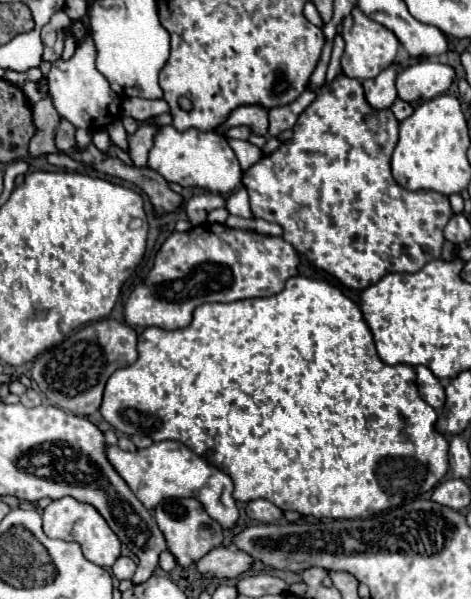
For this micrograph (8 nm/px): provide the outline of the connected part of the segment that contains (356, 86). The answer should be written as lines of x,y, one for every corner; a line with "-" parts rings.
338,75
332,81
332,85
324,85
318,91
316,101
298,117
298,121
294,125
292,139
286,141
286,143
282,143
274,153
264,155
260,161
256,161
242,175
242,185
246,187
248,197
250,197
250,209
252,209
254,217
278,223
284,229
282,237
288,243
292,243
298,253
306,255
306,259
312,265
316,265
318,269
324,269
326,273
334,275
340,283
344,283
350,289
362,291
366,287
370,287
370,283
376,283
378,279
382,279
382,275
388,275
388,273
414,273
414,271
420,271
428,261
440,257
442,241
444,241
442,239
442,229
446,227
446,223
454,215
454,211
452,211
446,195
436,193
436,191
408,191
408,189
404,189
402,185
398,185
394,181
392,171
390,171
390,147
396,147
396,143
398,143
398,121
392,115
392,111
390,109
386,109
386,111
374,111
366,103
366,99
364,99
364,91
362,91
360,81
358,79
350,79
346,75

